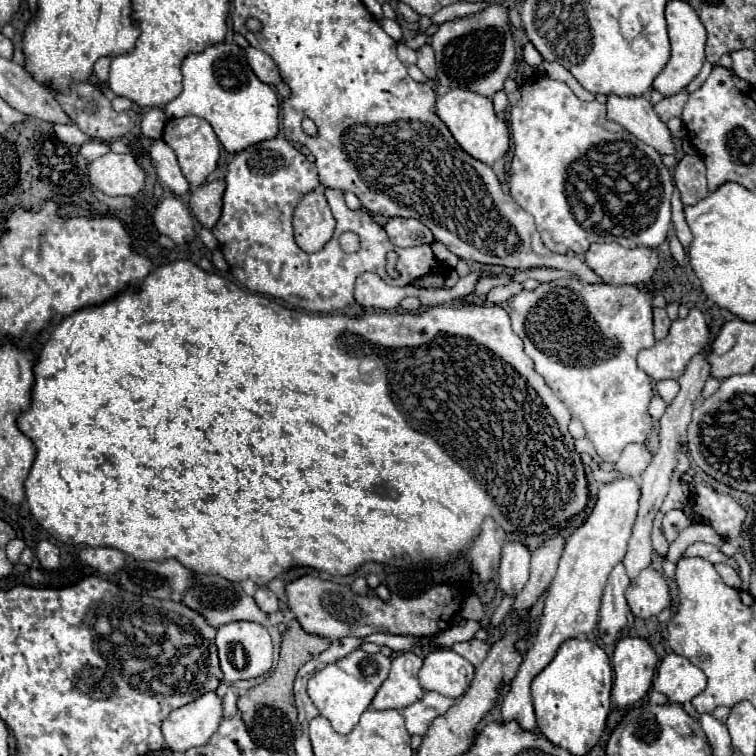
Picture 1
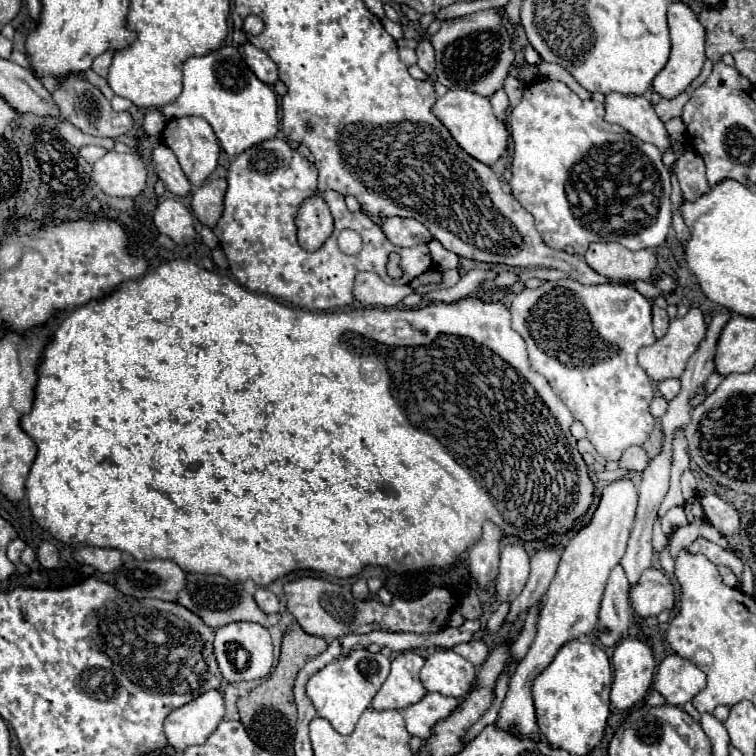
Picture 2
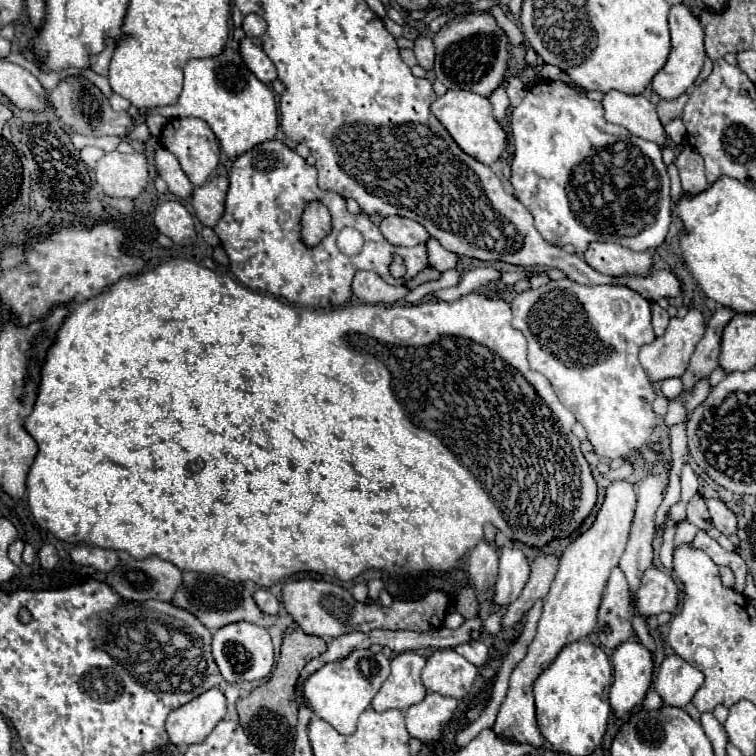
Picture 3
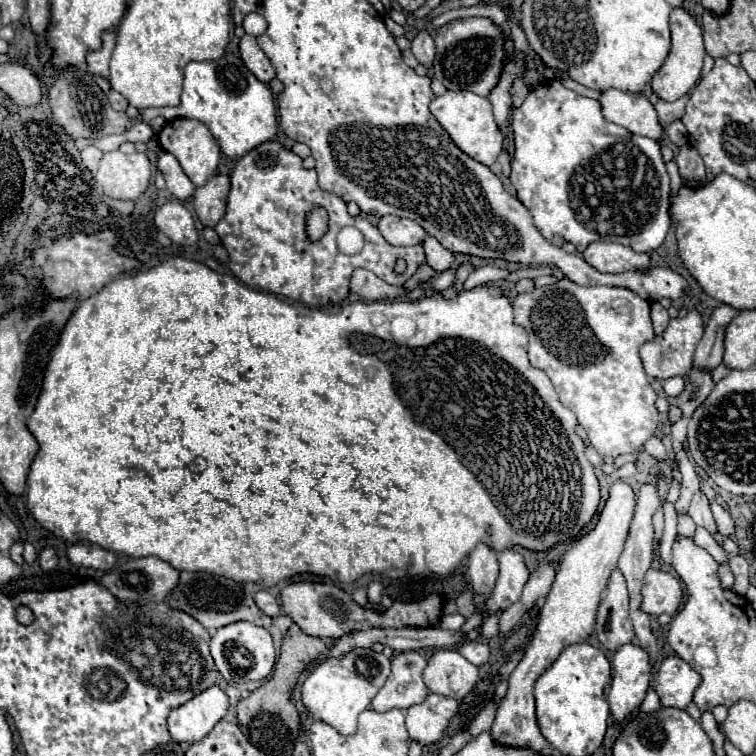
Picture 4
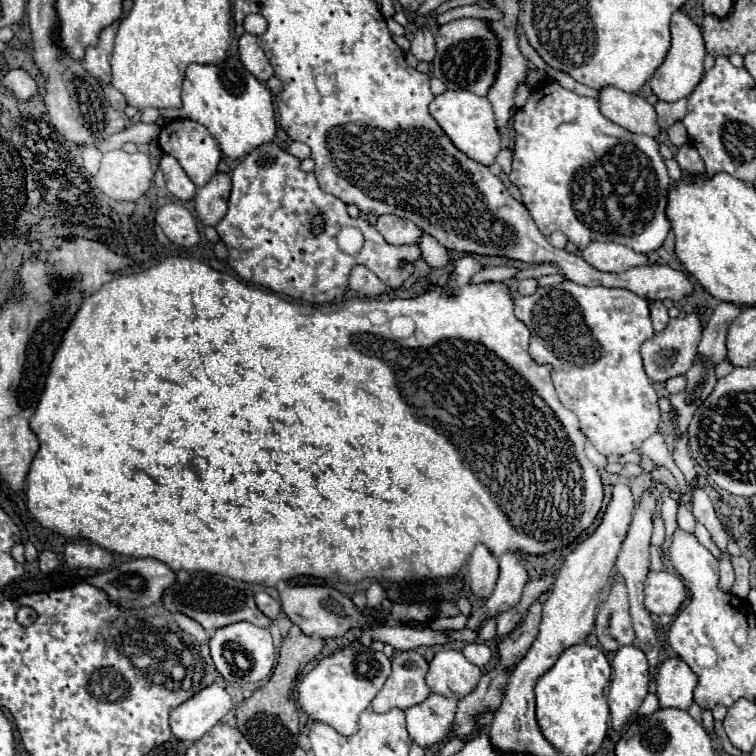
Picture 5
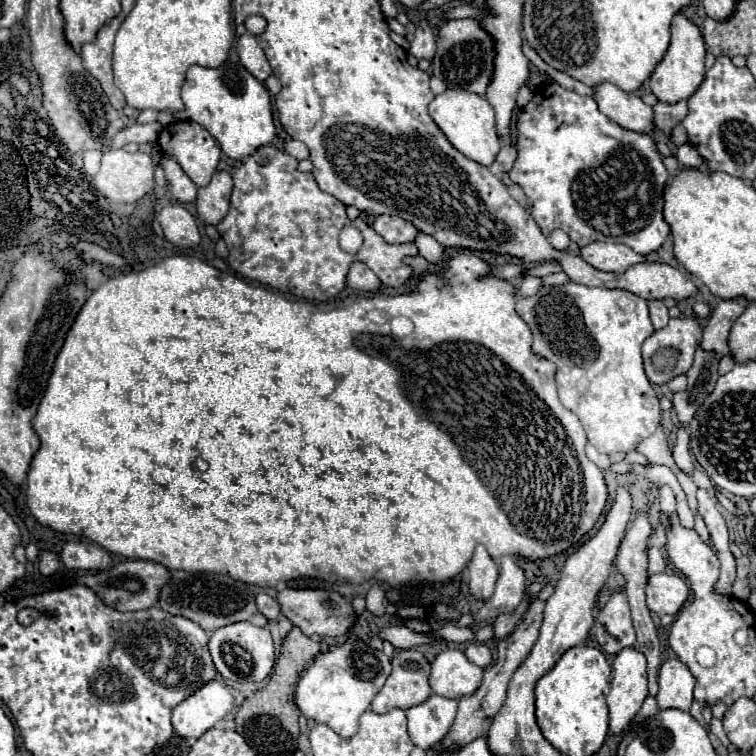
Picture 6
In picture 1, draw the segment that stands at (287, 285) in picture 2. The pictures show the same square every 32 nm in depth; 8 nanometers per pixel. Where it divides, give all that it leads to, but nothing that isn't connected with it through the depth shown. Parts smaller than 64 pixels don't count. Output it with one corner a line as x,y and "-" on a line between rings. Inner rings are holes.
272,138
242,150
228,164
224,208
212,232
218,240
222,240
222,252
230,264
230,272
242,286
250,292
284,300
300,310
334,312
354,304
354,280
366,270
378,272
378,276
392,286
406,286
428,272
442,272
442,266
436,262
430,246
420,244
414,248
398,248
400,276
390,278
386,274
386,254
396,248
388,240
384,228
376,224
366,210
350,210
344,204
344,194
330,188
324,194
336,218
334,236
320,252
308,254
300,250
292,236
292,214
298,200
318,186
318,172
304,154
298,150
294,158
292,154
294,148
286,138
-
346,230
360,236
362,248
356,254
342,252
338,244
338,236

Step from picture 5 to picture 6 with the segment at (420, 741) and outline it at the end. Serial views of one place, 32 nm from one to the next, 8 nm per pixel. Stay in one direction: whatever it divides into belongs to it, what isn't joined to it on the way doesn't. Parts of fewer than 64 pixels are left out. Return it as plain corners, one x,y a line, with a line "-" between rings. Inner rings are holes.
432,694
426,702
406,710
408,732
416,746
432,748
438,744
456,718
458,702

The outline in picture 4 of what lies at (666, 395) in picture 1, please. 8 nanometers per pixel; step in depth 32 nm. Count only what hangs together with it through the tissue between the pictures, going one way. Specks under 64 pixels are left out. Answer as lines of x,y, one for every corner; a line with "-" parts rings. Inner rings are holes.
674,376
674,378
668,378
664,380
664,392
668,396
678,396
686,386
686,380
682,376

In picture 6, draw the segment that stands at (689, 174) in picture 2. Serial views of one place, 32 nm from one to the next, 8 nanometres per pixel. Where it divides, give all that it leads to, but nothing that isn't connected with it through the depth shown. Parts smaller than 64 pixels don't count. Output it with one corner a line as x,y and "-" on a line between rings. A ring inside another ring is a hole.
682,144
678,150
676,150
676,158
680,164
684,166
694,166
694,168
700,168
702,164
702,156
696,152
696,148
692,144

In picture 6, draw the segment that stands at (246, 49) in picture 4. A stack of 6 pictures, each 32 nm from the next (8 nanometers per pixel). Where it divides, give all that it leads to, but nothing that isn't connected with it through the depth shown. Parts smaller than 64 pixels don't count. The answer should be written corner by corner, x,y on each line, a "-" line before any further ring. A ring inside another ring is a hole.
242,34
236,50
238,50
238,58
240,58
242,66
252,76
256,76
256,80
264,82
272,74
272,68
264,56
264,50
256,44
256,38
252,34

